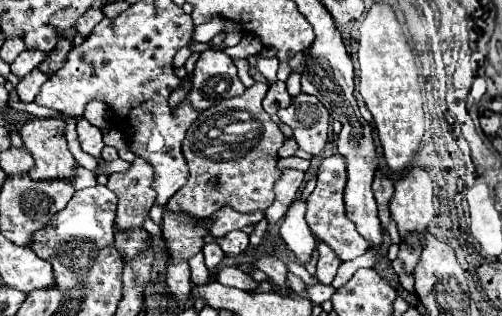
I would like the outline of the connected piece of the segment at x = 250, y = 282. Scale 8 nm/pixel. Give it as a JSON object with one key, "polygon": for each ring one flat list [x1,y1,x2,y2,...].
{"polygon":[[223,268,219,272,219,282,223,286,233,286,233,288,239,288,245,292,257,292,257,288,259,288,259,284,239,268]]}

